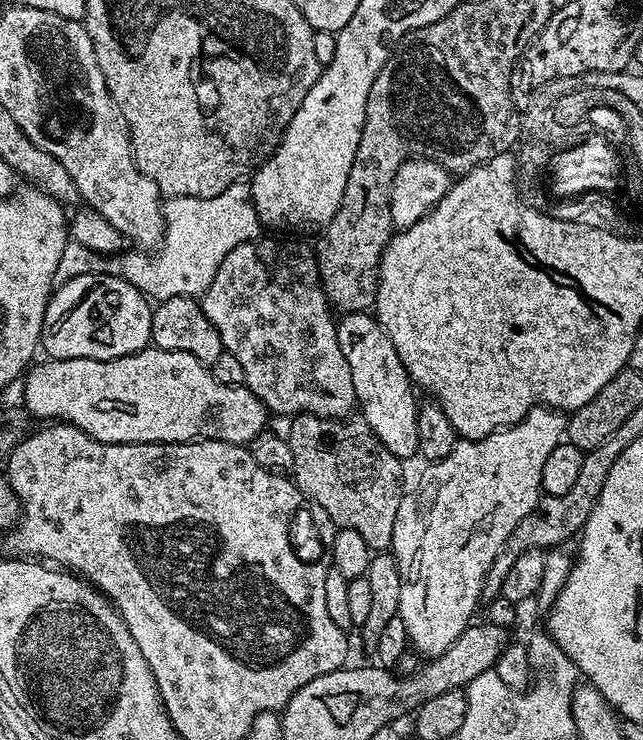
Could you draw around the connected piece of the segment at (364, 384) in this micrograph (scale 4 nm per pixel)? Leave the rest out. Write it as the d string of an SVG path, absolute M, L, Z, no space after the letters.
M350 312L336 325L338 346L342 346L342 354L346 358L346 366L350 366L350 378L354 378L354 394L362 418L374 430L378 442L390 450L401 462L419 453L418 446L418 399L414 391L412 377L406 366L402 366L402 358L398 358L398 350L394 350L394 342L386 334L375 315L368 312Z

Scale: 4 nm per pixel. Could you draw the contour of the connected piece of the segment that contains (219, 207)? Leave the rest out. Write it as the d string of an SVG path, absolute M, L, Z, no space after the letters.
M244 182L230 185L222 190L222 194L214 194L214 198L174 196L165 199L162 207L164 242L155 249L154 255L144 250L100 255L84 245L69 242L66 250L62 250L58 270L54 270L54 285L65 284L70 282L70 278L78 278L82 274L104 272L108 276L123 276L152 302L169 300L175 296L200 298L210 282L214 282L226 254L247 240L257 239L262 232L256 208L252 205L251 187Z

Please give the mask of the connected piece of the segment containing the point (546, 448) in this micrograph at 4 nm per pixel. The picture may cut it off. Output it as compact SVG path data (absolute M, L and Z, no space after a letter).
M537 406L530 409L512 427L502 428L499 432L492 432L488 436L483 436L481 440L457 439L454 450L450 450L450 454L446 454L446 458L429 463L428 469L421 474L416 489L413 492L411 489L401 500L398 506L398 518L394 518L394 534L392 535L392 547L390 549L398 562L398 570L402 578L399 615L402 622L406 622L409 645L413 649L417 648L424 655L424 658L440 656L446 650L450 650L450 646L456 641L458 634L462 634L468 629L469 624L473 623L475 616L472 615L476 612L476 604L481 603L480 595L482 594L486 570L490 570L490 562L494 562L494 558L497 556L498 550L502 550L506 538L510 538L510 534L514 534L514 526L518 526L518 522L522 522L522 518L526 518L526 514L530 514L530 510L534 510L534 506L540 501L542 495L542 466L546 463L546 457L550 455L550 450L554 450L554 446L558 446L562 442L565 432L565 413L551 406Z

